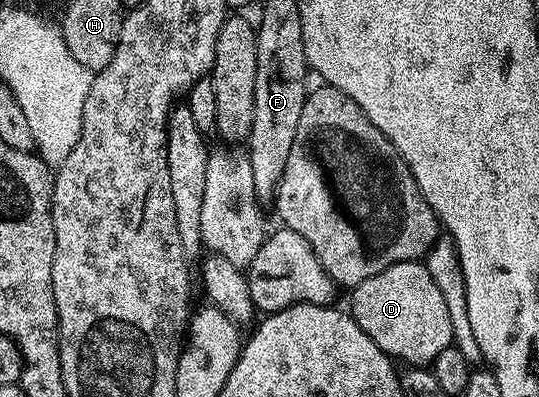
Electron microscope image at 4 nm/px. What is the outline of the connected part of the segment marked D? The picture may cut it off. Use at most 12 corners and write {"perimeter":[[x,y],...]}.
{"perimeter":[[423,261],[351,294],[353,320],[389,358],[427,367],[453,345]]}

